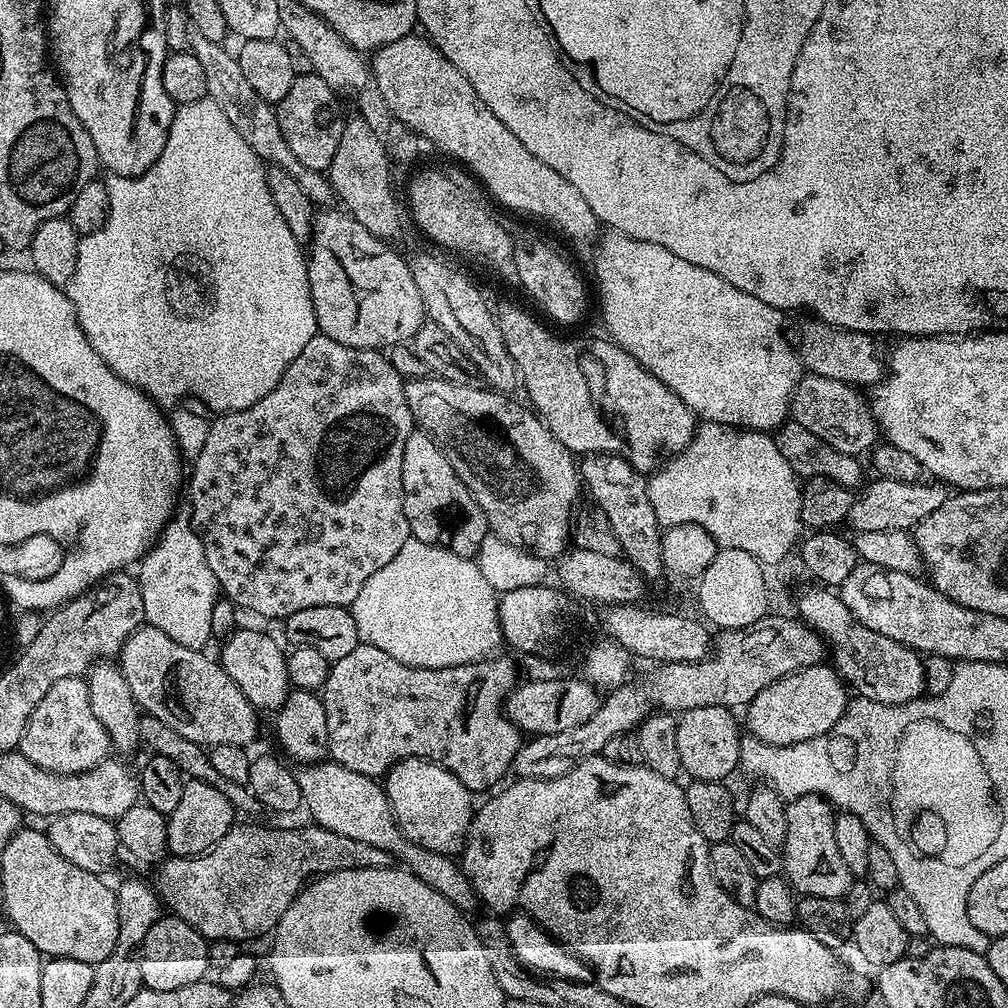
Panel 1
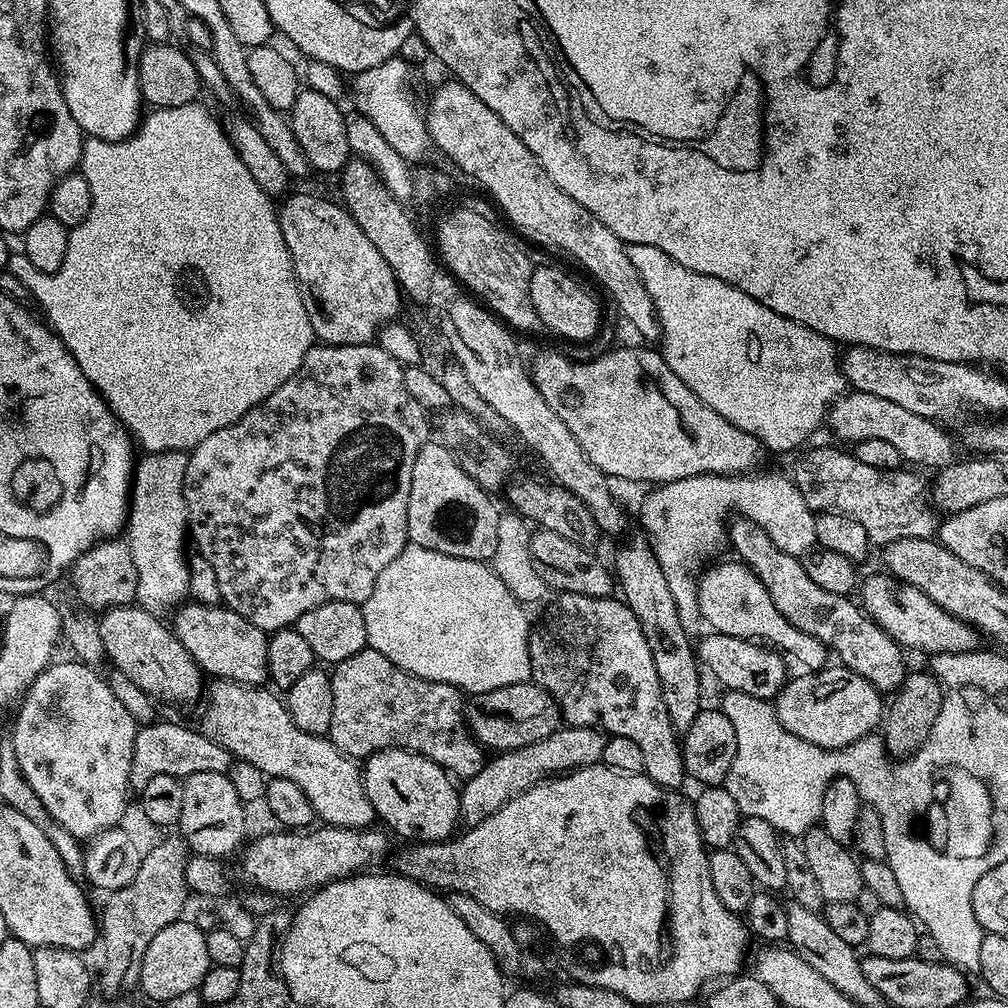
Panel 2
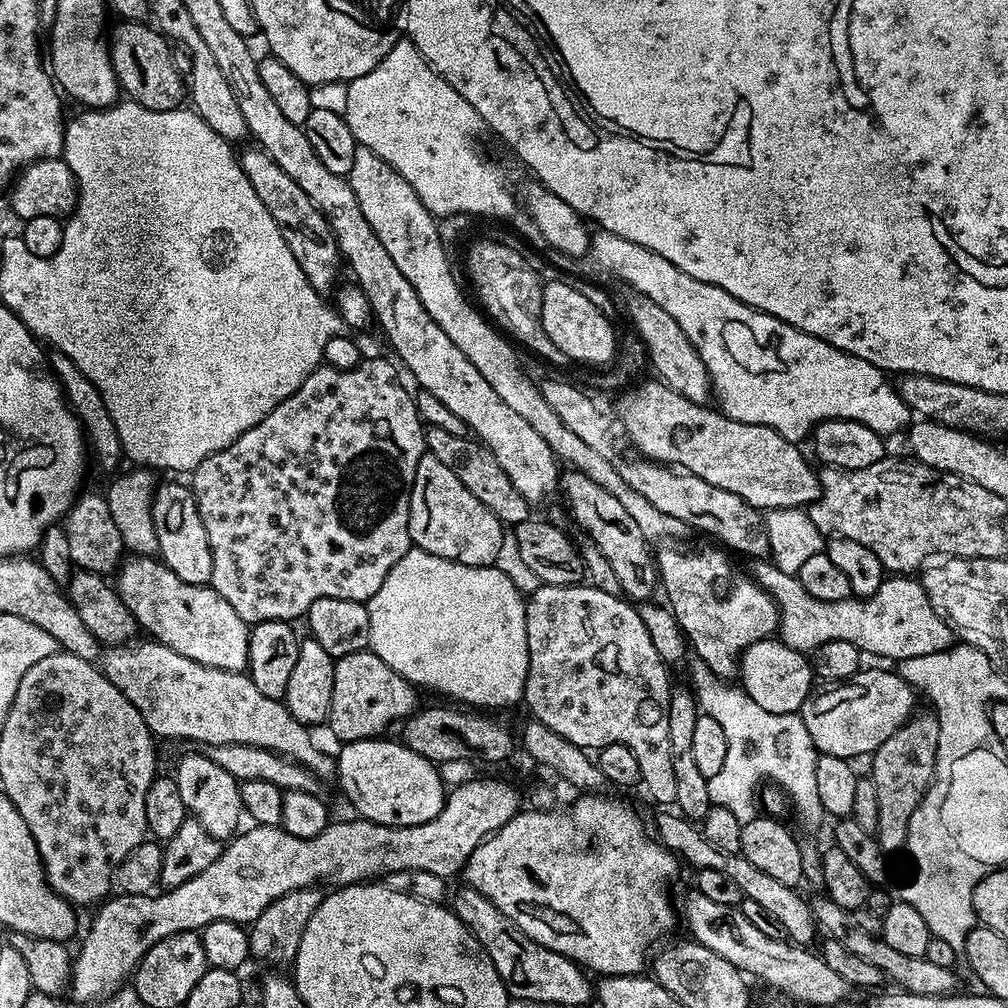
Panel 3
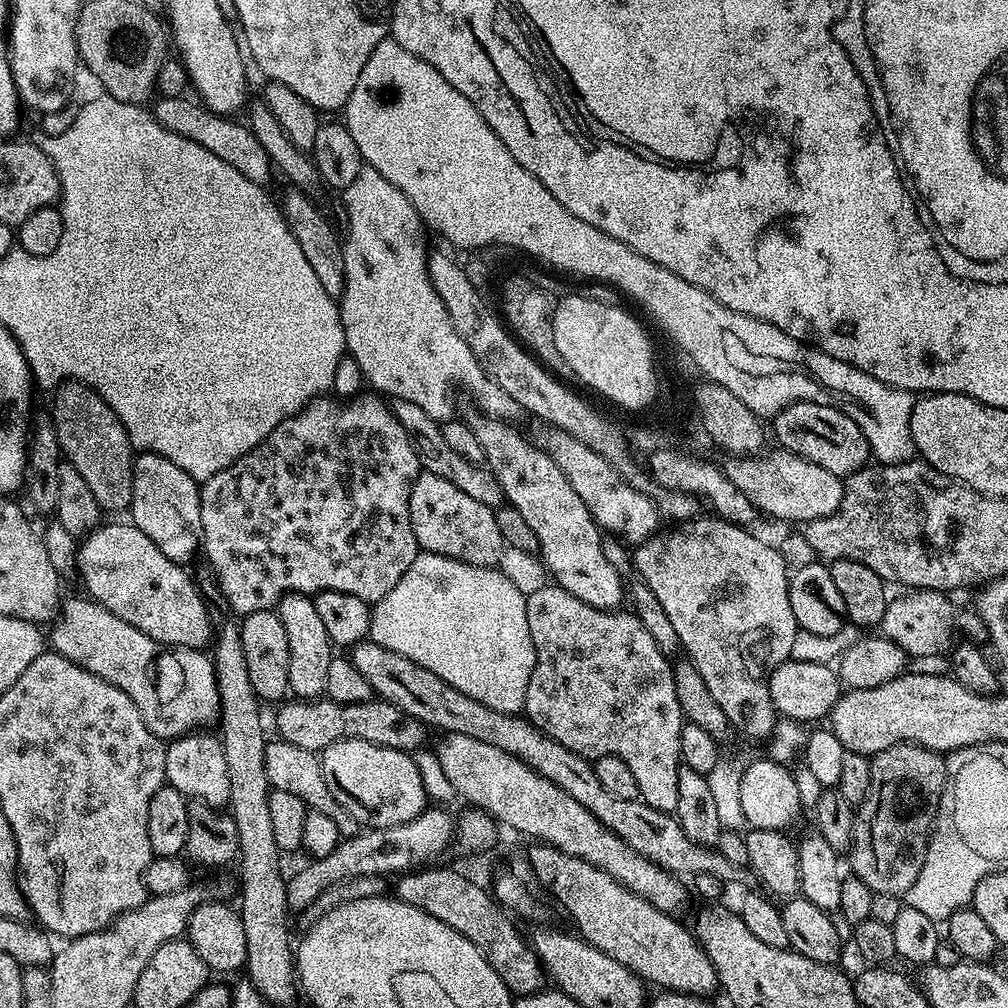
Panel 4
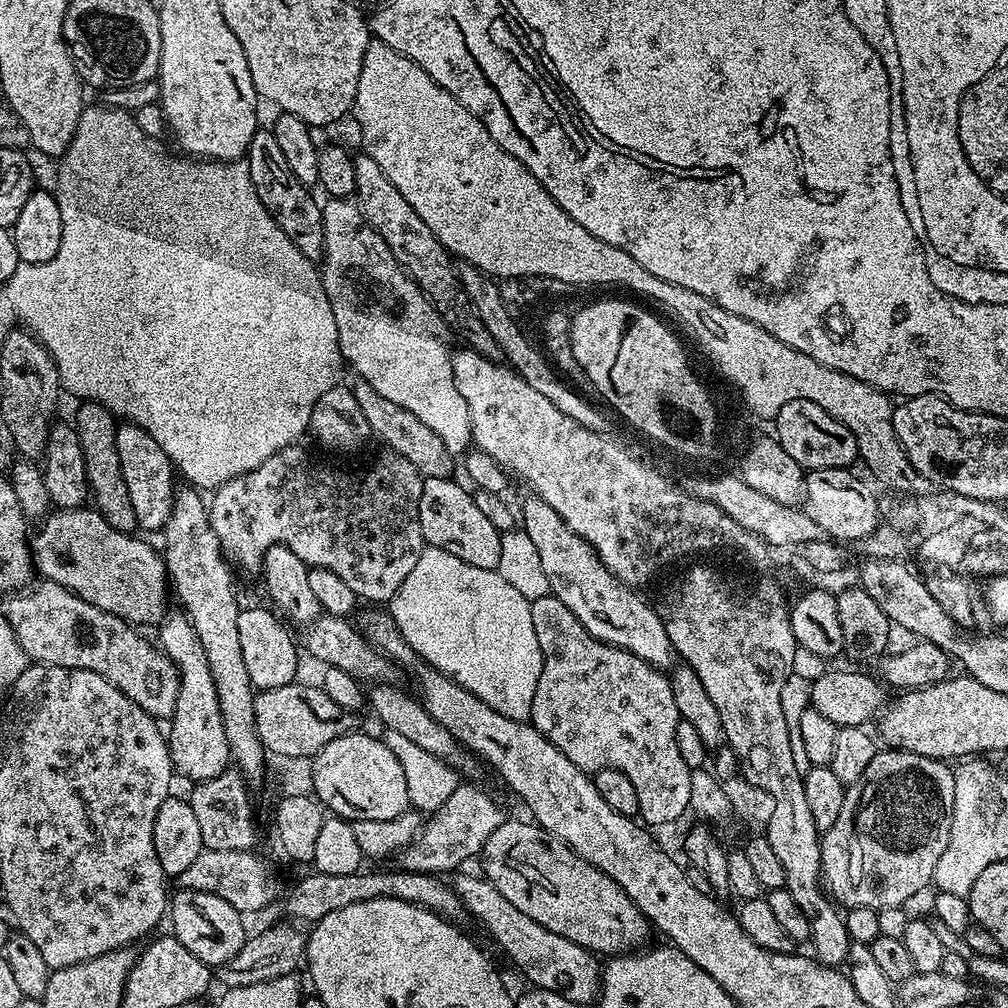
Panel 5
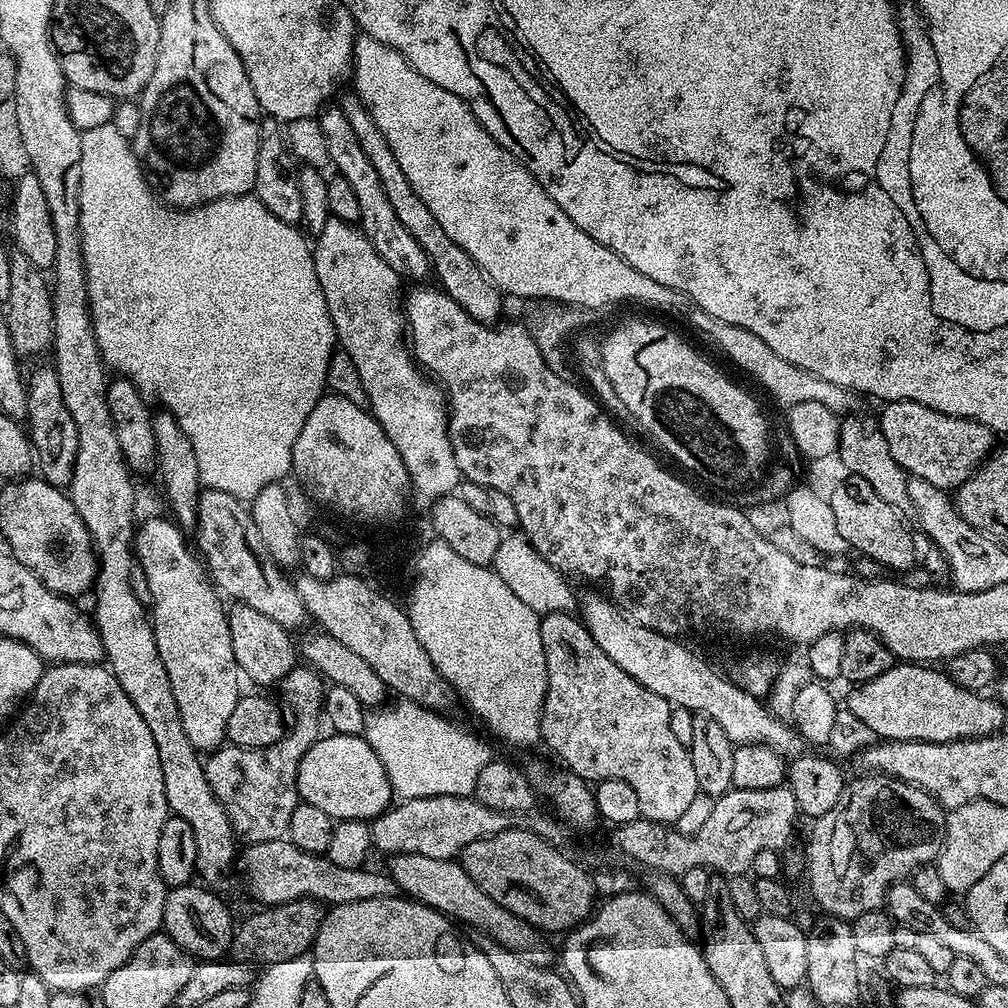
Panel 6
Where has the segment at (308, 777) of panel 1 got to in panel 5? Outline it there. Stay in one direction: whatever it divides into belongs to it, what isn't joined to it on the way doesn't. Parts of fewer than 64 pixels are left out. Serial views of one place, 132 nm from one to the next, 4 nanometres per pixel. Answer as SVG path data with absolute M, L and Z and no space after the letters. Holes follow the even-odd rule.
M41 579L39 583L3 597L2 614L10 622L29 661L102 674L106 682L142 706L146 714L171 717L180 689L176 663L153 641L151 644L146 637L139 636L136 633L139 631L122 618L78 598L52 580Z

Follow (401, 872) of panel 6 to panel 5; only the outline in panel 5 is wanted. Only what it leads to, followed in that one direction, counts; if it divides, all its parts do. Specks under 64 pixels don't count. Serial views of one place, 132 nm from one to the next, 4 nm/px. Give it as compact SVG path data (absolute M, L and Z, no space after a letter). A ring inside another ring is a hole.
M483 875L460 876L454 880L458 898L465 908L486 931L492 940L516 963L516 968L529 980L529 985L550 990L554 994L562 994L562 998L570 998L570 1002L578 1002L588 1006L600 995L600 978L602 964L587 948L570 942L570 938L562 938L562 934L554 934L554 930L546 930L546 926L538 926L534 918L526 918L522 910L517 910L511 902L506 902L502 894Z

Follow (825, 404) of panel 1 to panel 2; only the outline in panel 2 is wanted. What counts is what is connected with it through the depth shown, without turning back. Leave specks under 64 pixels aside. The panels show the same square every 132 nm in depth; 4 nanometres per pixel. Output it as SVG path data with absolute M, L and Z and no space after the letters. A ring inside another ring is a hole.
M849 391L840 399L833 402L826 417L826 428L845 445L854 446L858 442L864 442L866 438L883 438L898 449L901 461L912 464L921 464L924 468L939 470L947 467L957 459L956 444L952 436L947 432L943 423L922 418L922 414L913 414L911 410L905 410L890 402L890 398L878 398L874 394Z

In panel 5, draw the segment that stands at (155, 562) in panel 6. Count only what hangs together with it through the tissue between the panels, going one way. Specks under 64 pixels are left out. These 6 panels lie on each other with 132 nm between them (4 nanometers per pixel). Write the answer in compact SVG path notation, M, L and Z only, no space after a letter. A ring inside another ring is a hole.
M183 614L165 615L158 631L158 646L176 663L176 673L180 675L178 698L170 717L172 725L166 728L173 769L191 782L218 778L218 774L229 771L230 757L218 690L214 688L214 674L210 672L210 662L206 660L202 642L188 617Z

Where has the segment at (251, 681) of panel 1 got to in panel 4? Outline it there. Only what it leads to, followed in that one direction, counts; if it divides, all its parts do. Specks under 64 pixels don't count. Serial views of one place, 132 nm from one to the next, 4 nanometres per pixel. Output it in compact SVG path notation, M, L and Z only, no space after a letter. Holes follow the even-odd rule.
M104 522L94 531L87 533L76 549L76 567L78 580L84 583L83 591L91 599L110 610L110 614L130 622L130 626L142 630L142 634L154 638L160 644L173 648L203 649L213 639L214 624L212 628L208 604L204 601L199 586L188 577L189 569L183 564L170 562L170 558L166 558L166 554L162 554L162 550L158 550L158 546L154 546L154 542L150 542L150 538L146 538L146 534L142 534L142 530L135 524Z

